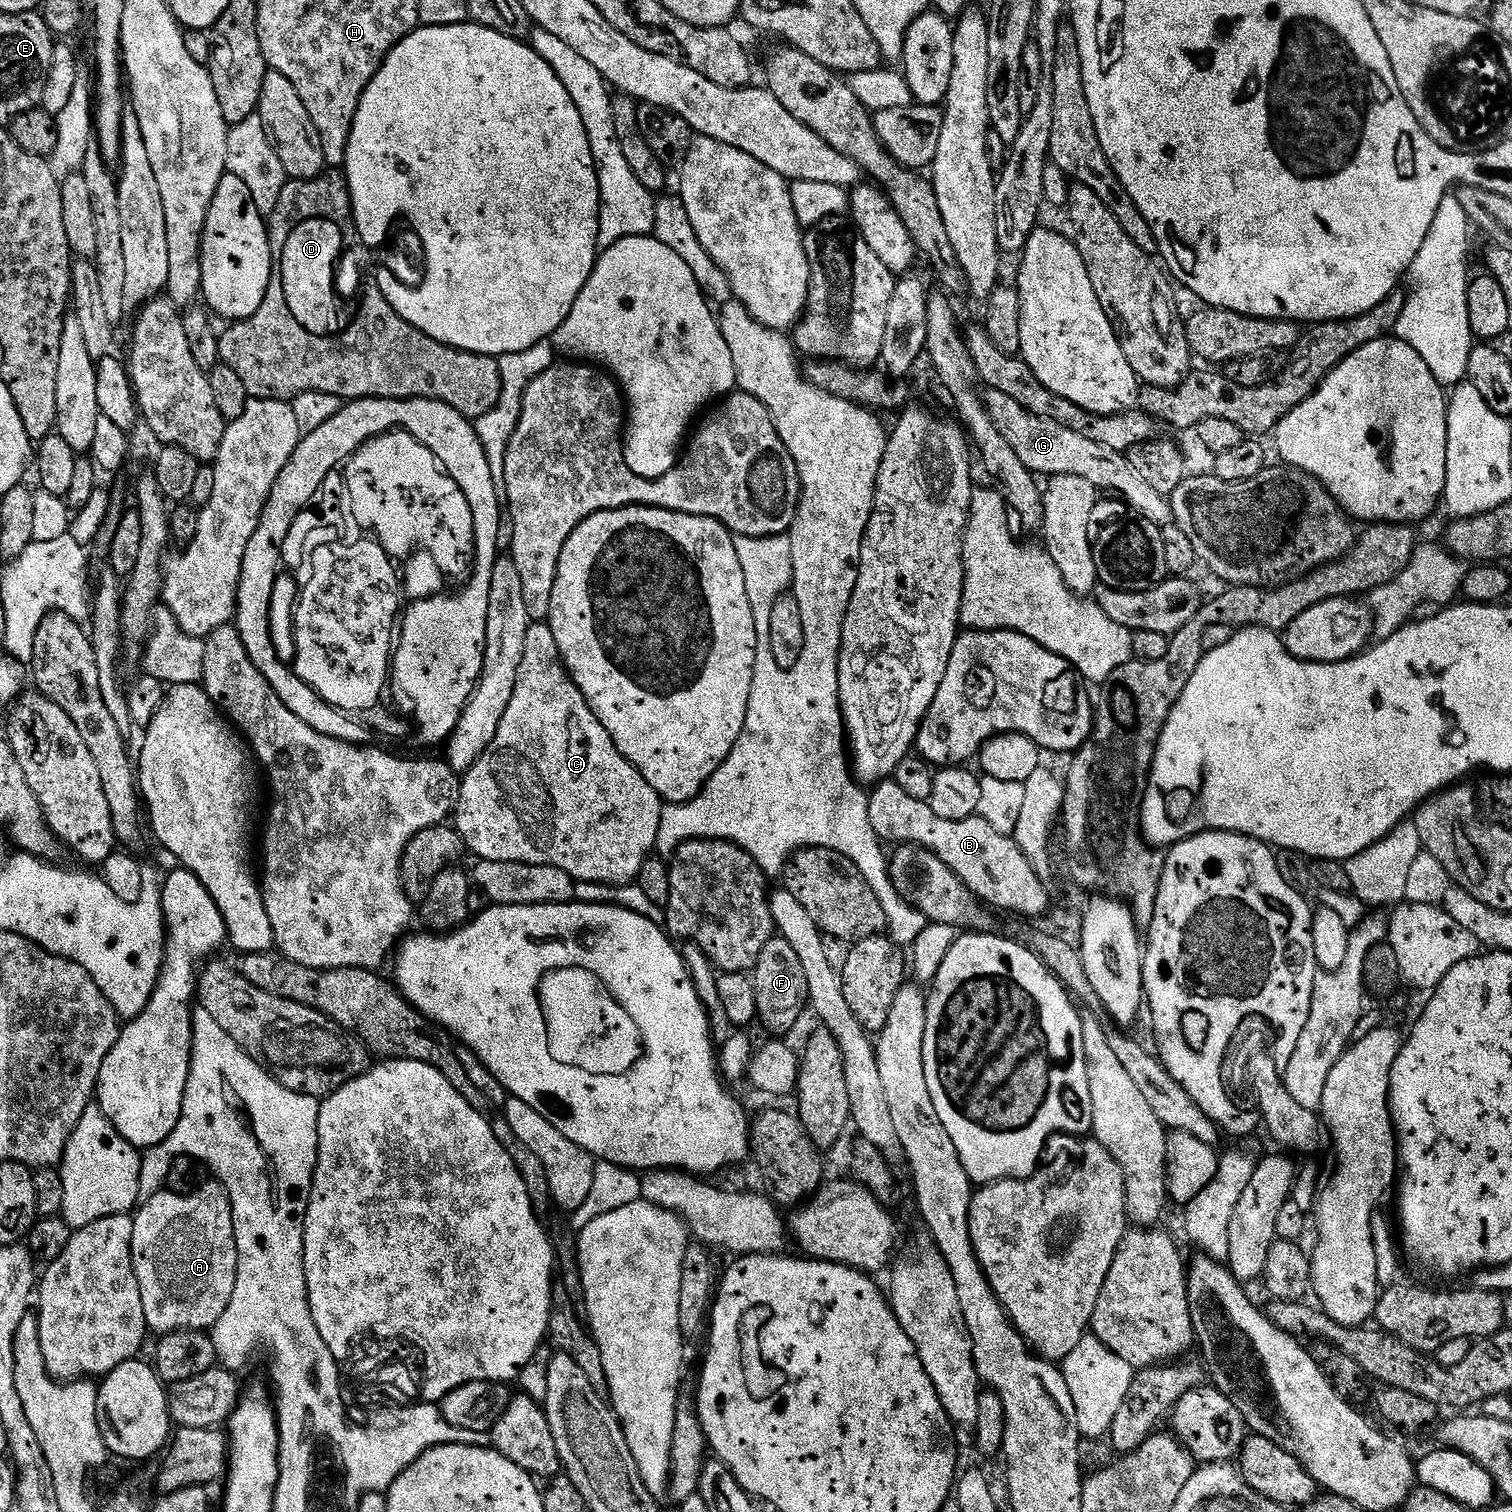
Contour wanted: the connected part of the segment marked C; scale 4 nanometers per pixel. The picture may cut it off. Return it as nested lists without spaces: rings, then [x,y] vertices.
[[[547,622],[529,623],[526,630],[526,650],[522,654],[522,666],[518,666],[518,682],[514,686],[514,698],[510,698],[510,706],[506,706],[506,714],[502,714],[498,734],[494,734],[494,742],[478,758],[473,768],[463,773],[460,782],[460,797],[456,799],[454,809],[454,827],[464,840],[464,847],[473,852],[480,860],[490,862],[522,862],[534,866],[554,866],[558,870],[566,870],[573,880],[581,884],[630,884],[637,879],[643,863],[653,855],[658,838],[658,822],[662,818],[664,804],[660,795],[642,778],[633,764],[614,746],[606,726],[594,714],[592,707],[586,702],[582,690],[572,680],[572,675],[564,667],[560,657],[558,642],[554,642],[554,630]]]

